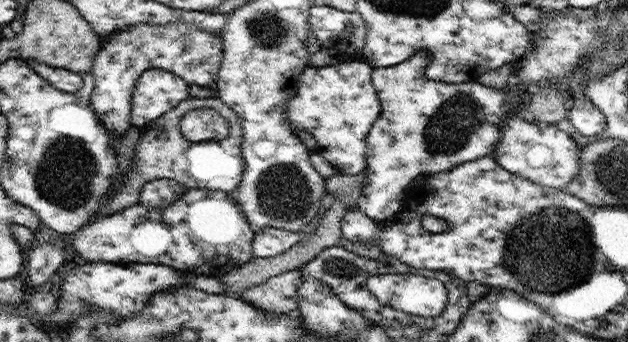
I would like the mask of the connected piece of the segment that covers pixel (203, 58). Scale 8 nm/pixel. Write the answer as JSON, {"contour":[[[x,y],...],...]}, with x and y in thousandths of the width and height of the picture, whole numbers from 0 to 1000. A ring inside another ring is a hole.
{"contour":[[[277,61],[264,73],[242,73],[225,67],[212,73],[204,91],[186,91],[162,120],[161,146],[153,158],[145,216],[150,228],[150,260],[145,272],[146,319],[156,333],[156,348],[180,395],[180,418],[188,412],[202,386],[209,365],[210,275],[223,219],[245,196],[272,208],[293,231],[301,249],[328,254],[347,231],[347,211],[355,173],[354,105],[322,91],[317,79],[299,73],[291,61]]]}

